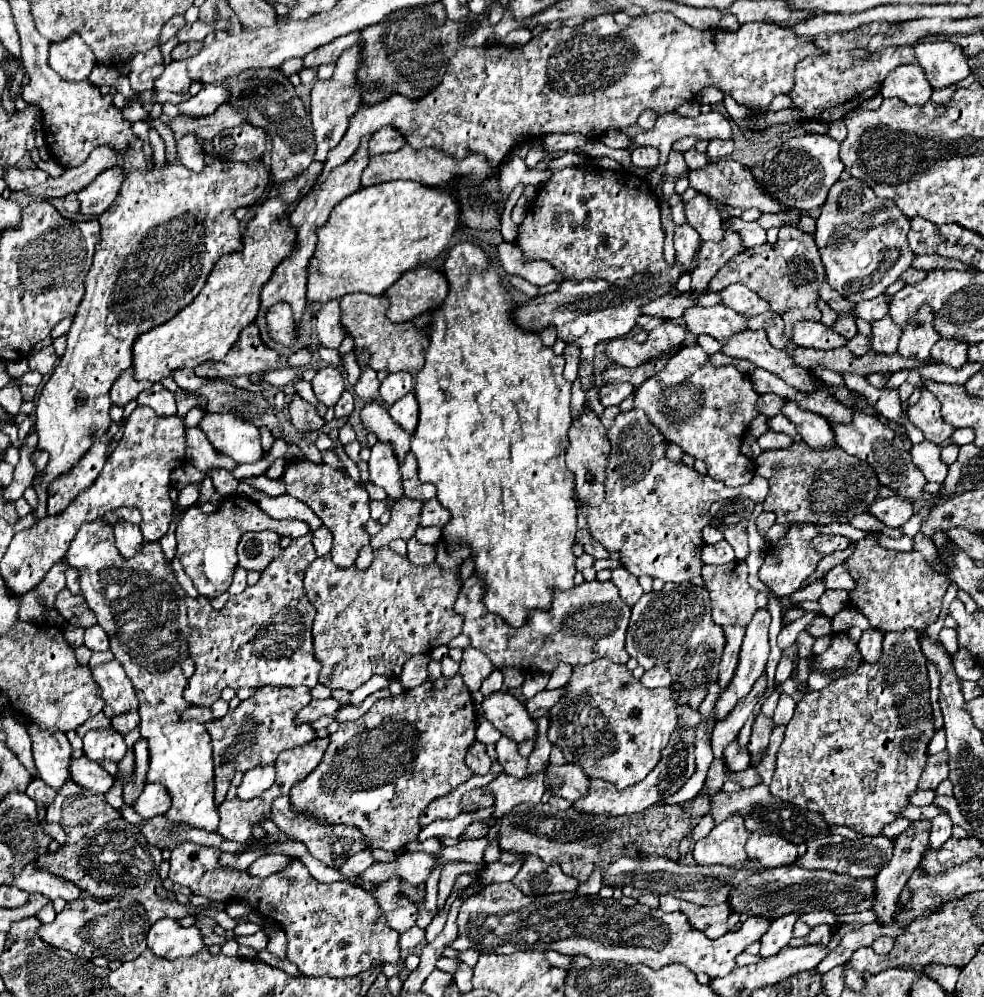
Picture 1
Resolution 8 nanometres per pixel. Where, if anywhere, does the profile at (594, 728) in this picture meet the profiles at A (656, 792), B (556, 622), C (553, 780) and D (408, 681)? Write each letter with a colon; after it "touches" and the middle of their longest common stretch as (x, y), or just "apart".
A: touches (643, 777)
B: touches (598, 658)
C: touches (580, 767)
D: apart

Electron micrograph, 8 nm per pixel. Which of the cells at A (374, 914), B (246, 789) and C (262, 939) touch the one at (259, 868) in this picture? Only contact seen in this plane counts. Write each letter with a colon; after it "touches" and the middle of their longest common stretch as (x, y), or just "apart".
A: touches (267, 875)
B: apart
C: apart

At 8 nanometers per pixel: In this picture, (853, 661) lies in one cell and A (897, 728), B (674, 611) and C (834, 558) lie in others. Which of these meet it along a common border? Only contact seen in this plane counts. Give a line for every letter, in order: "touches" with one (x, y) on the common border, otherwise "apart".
A: touches (856, 669)
B: apart
C: apart

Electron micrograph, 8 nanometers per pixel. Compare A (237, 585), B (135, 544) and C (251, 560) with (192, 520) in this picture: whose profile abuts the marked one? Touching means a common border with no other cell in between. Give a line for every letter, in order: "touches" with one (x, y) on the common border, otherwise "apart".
A: touches (232, 577)
B: apart
C: touches (253, 530)

